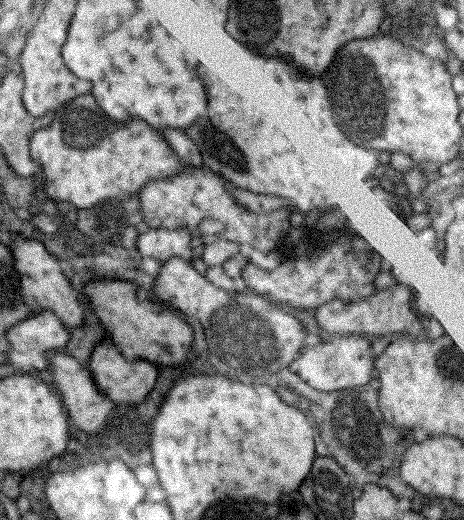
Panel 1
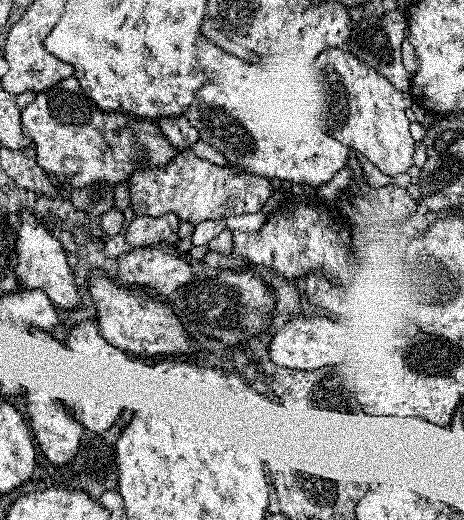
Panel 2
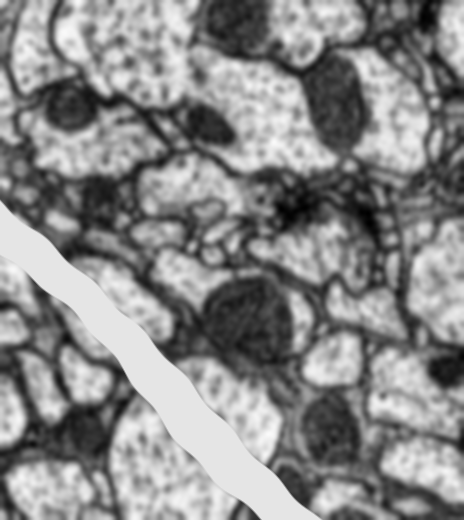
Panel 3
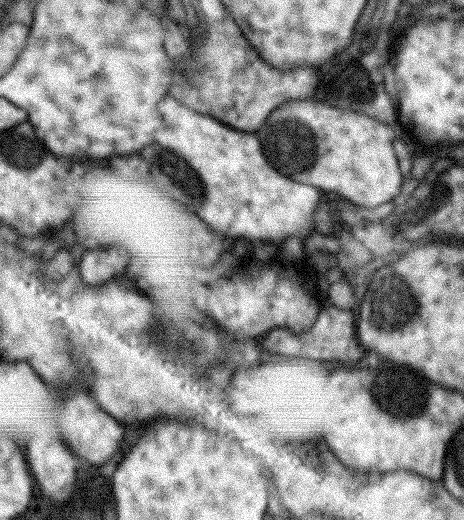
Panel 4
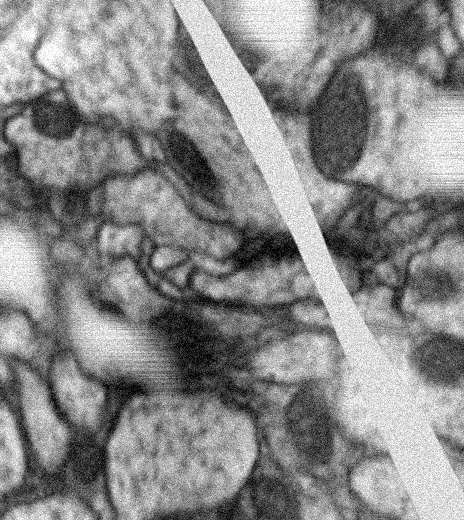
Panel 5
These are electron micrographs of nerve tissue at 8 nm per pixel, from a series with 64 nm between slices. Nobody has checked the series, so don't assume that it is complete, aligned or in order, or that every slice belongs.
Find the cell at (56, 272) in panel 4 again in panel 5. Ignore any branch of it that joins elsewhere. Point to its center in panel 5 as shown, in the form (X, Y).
(91, 226)

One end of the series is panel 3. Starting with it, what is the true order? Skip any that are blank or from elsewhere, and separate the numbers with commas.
3, 1, 5, 2, 4

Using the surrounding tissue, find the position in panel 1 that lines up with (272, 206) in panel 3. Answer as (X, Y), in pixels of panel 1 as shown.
(276, 234)

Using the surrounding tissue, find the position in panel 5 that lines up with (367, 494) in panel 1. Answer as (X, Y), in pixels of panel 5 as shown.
(311, 498)

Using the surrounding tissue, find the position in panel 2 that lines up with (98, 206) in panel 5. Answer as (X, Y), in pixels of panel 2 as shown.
(129, 198)

